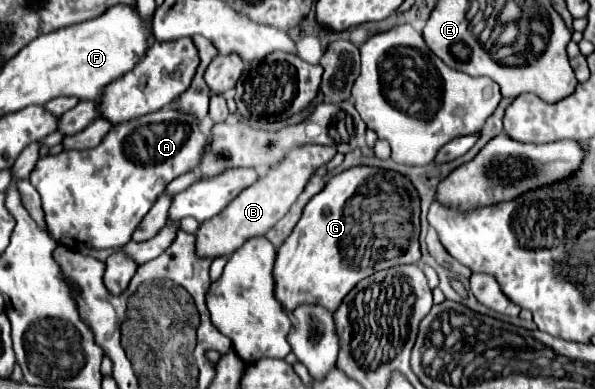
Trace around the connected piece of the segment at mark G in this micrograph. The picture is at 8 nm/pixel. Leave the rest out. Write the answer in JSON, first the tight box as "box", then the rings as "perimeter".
{"box":[276,166,420,314],"perimeter":[[[376,166],[346,168],[306,204],[290,238],[278,248],[276,296],[288,314],[302,302],[322,304],[334,312],[344,296],[374,270],[416,264],[420,260],[418,234],[420,196],[404,174]]]}

